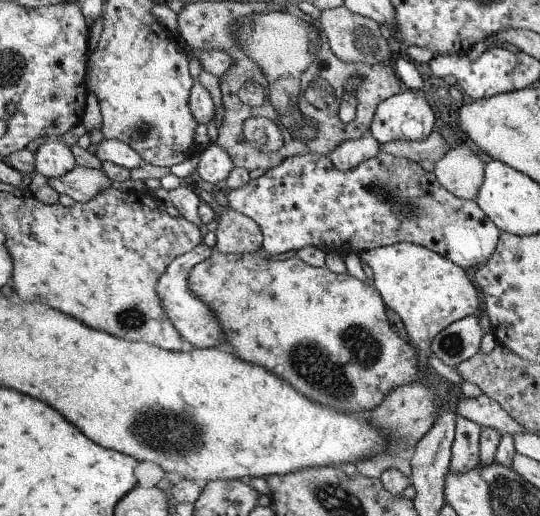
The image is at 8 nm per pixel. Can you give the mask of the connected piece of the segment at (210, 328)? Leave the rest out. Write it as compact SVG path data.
M203 242L199 243L195 249L182 253L179 257L171 260L165 271L159 276L155 285L155 295L159 297L161 307L165 317L169 319L169 323L173 325L175 331L187 340L193 348L217 348L224 346L225 335L219 329L219 321L217 321L214 311L211 311L203 301L195 299L195 295L191 295L191 291L187 289L187 279L189 268L196 263L207 259L211 255L211 248L205 246Z

